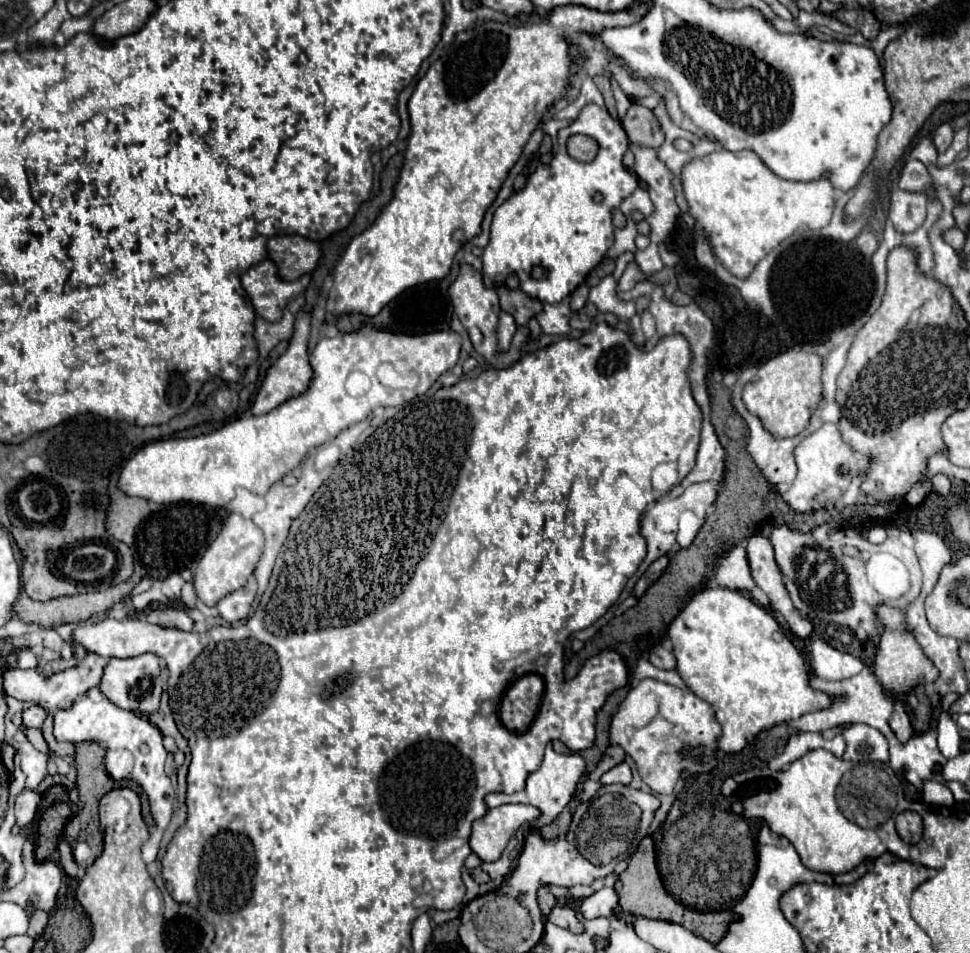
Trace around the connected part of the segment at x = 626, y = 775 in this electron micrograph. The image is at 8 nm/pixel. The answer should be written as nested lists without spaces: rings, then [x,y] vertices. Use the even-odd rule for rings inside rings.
[[[619,763],[617,767],[613,767],[611,771],[607,771],[601,781],[601,785],[611,785],[611,783],[621,783],[621,785],[629,785],[631,783],[631,769],[627,763]]]

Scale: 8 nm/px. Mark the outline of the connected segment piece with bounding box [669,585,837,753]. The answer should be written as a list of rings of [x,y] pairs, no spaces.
[[[705,587],[669,625],[669,639],[677,657],[677,673],[697,697],[715,709],[723,727],[719,749],[725,753],[737,753],[761,731],[795,721],[805,713],[829,709],[837,701],[811,687],[803,655],[785,637],[773,615],[739,591]]]

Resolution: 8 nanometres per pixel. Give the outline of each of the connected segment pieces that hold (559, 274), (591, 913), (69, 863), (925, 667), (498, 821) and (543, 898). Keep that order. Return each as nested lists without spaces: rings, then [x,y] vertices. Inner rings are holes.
[[[585,105],[579,113],[579,119],[573,121],[569,127],[559,131],[559,153],[553,155],[551,163],[543,163],[537,167],[533,175],[529,175],[527,185],[521,191],[515,191],[507,201],[503,201],[491,221],[491,235],[489,245],[483,251],[483,283],[485,287],[495,287],[511,273],[519,277],[519,289],[529,295],[531,299],[539,299],[541,303],[559,303],[569,293],[573,293],[583,279],[589,275],[591,269],[599,265],[607,249],[613,245],[613,223],[611,223],[611,209],[619,207],[619,203],[629,197],[637,189],[637,177],[623,167],[623,155],[629,149],[627,135],[623,127],[611,119],[611,115],[597,107],[597,105]],[[571,135],[589,135],[597,141],[599,153],[591,163],[579,163],[573,157],[569,157],[565,143]],[[595,193],[603,195],[601,203],[595,203]],[[535,265],[541,265],[547,273],[543,279],[533,279],[531,269]]]
[[[603,887],[601,891],[593,893],[591,897],[583,899],[581,903],[581,913],[585,919],[593,919],[593,917],[609,917],[615,913],[617,907],[617,893],[609,887]]]
[[[63,839],[61,843],[59,843],[59,853],[61,853],[61,867],[63,867],[63,871],[67,873],[67,875],[71,875],[71,877],[77,877],[77,863],[75,863],[75,859],[73,859],[73,855],[71,855],[71,847],[69,847],[69,843]]]
[[[881,605],[877,607],[877,617],[879,619],[885,619],[885,631],[883,631],[883,637],[879,641],[879,647],[875,651],[875,663],[873,663],[873,673],[879,681],[879,685],[893,693],[895,695],[895,707],[893,707],[893,715],[889,719],[889,727],[893,729],[895,737],[901,741],[901,743],[907,743],[909,737],[913,734],[913,729],[909,720],[909,717],[903,707],[903,699],[905,695],[921,685],[921,683],[933,683],[937,677],[939,677],[939,671],[935,669],[935,665],[931,663],[931,659],[923,653],[921,645],[915,641],[915,637],[905,631],[901,627],[901,621],[905,619],[905,613],[897,611],[897,609],[891,609],[887,605]]]
[[[501,805],[473,823],[471,849],[483,861],[497,861],[519,827],[541,817],[535,805]]]
[[[541,887],[539,889],[539,893],[537,893],[537,897],[539,897],[539,907],[541,907],[541,913],[543,913],[543,917],[547,917],[549,913],[551,913],[551,909],[555,907],[555,897],[549,893],[549,887]]]

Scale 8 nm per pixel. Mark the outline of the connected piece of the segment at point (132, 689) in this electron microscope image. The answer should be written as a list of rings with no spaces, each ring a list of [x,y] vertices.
[[[145,653],[139,657],[131,657],[131,659],[111,659],[109,665],[105,667],[105,675],[101,679],[101,693],[115,703],[121,709],[127,711],[141,711],[145,715],[153,713],[159,707],[159,699],[161,699],[161,659],[157,659],[157,655],[153,653]]]

